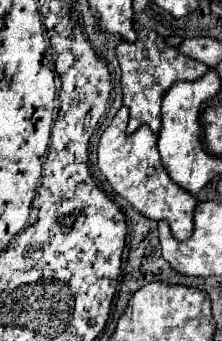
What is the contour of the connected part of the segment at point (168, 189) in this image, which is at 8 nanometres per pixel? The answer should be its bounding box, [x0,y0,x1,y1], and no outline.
[99,107,197,241]

